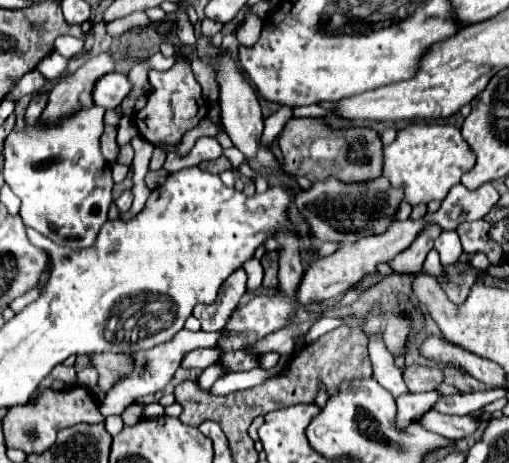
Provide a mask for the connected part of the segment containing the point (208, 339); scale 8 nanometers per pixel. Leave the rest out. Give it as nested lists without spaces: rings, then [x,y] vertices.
[[[181,330],[171,342],[165,342],[165,344],[159,344],[151,350],[141,350],[135,356],[135,370],[123,378],[121,382],[117,382],[109,392],[107,396],[103,398],[103,402],[99,404],[99,410],[103,416],[119,416],[123,414],[123,410],[131,404],[135,404],[139,398],[147,396],[147,394],[155,394],[159,390],[163,390],[169,380],[173,378],[175,370],[181,366],[181,360],[185,358],[187,352],[195,350],[195,348],[209,348],[209,346],[217,346],[219,344],[219,338],[223,338],[227,330],[217,330],[217,332],[189,332],[189,330]]]

